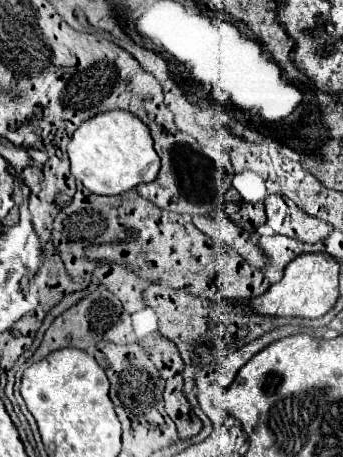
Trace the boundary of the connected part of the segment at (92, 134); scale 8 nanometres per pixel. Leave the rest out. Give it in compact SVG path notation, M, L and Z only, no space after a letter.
M111 110L97 114L83 122L73 134L67 154L71 160L71 174L93 194L117 196L139 184L153 182L159 174L159 156L153 150L149 128L133 114Z

